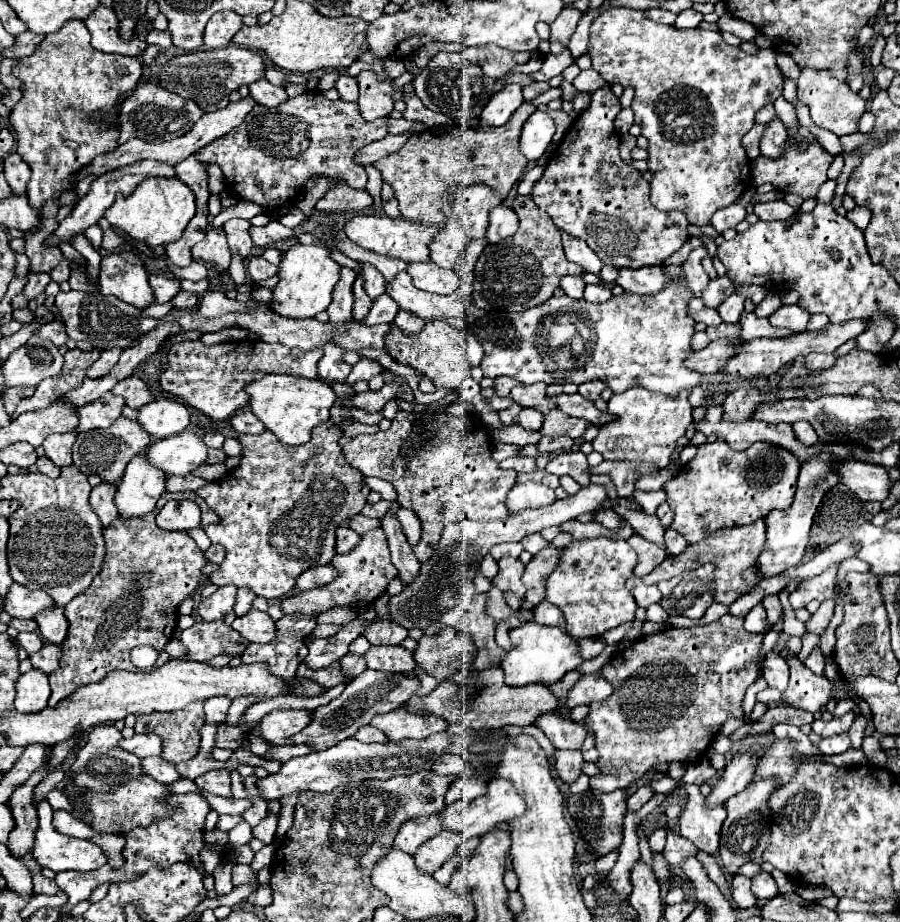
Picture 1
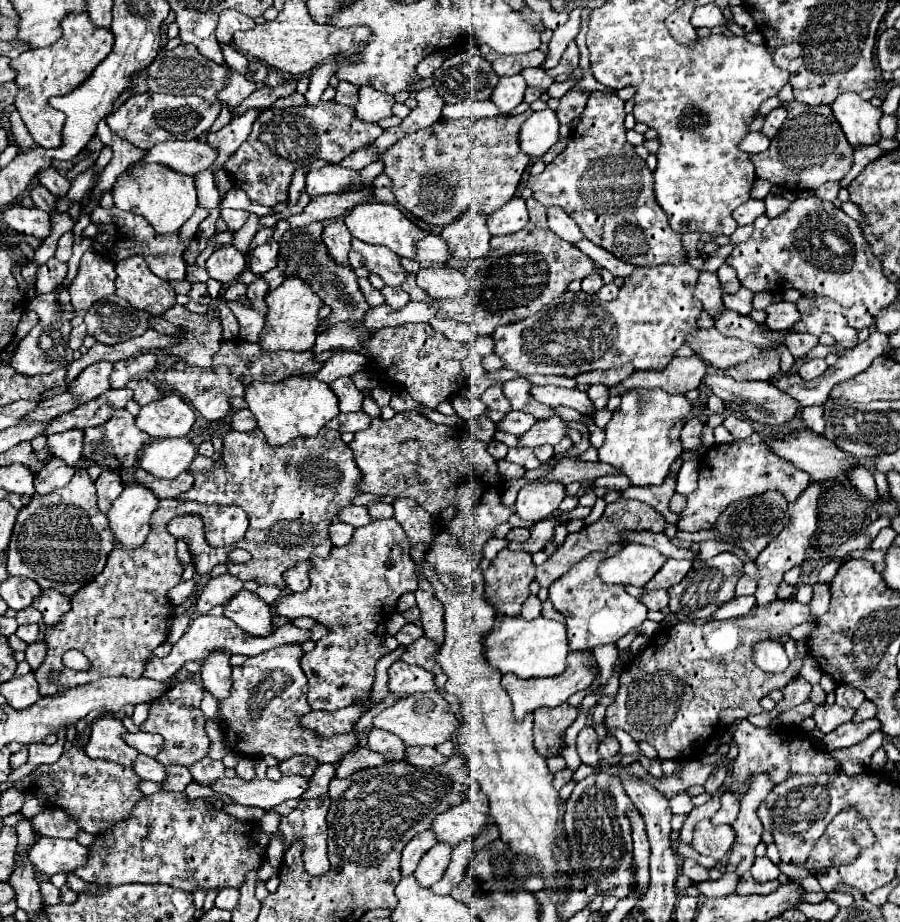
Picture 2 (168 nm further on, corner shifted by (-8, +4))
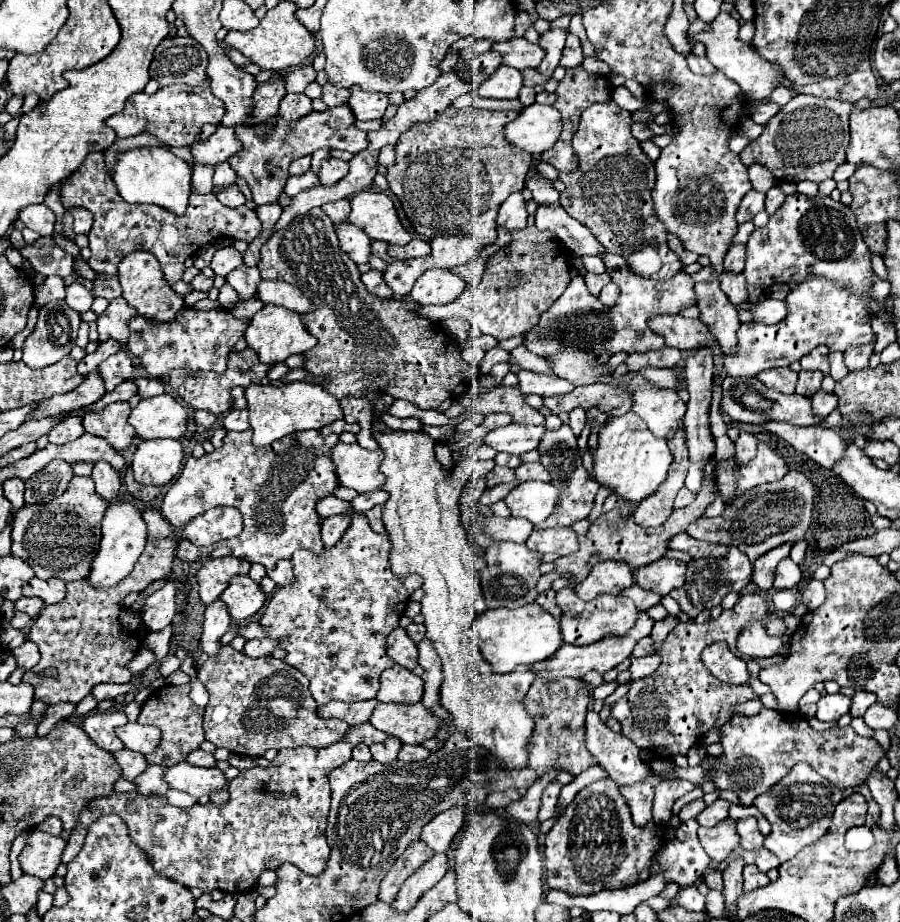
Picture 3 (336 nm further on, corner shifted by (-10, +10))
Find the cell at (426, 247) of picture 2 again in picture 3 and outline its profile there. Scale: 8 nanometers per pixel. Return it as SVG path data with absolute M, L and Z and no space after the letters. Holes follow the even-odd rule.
M413 239L411 243L407 243L403 247L397 247L397 245L389 247L389 255L393 255L393 257L397 255L397 259L401 259L401 261L413 259L413 257L425 257L429 251L431 251L431 247L423 239Z

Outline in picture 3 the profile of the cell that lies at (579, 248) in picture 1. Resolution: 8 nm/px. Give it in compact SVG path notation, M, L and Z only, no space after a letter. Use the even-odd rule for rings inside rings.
M533 175L533 177L529 177L527 187L531 189L533 199L537 203L541 203L541 205L559 205L559 191L547 179Z

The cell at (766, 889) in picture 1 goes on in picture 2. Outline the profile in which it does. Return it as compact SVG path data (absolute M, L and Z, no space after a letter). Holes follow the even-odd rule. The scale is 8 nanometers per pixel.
M757 857L753 867L751 867L751 875L755 877L755 881L765 883L765 881L775 881L779 877L779 869L775 867L775 863L771 863L767 857Z

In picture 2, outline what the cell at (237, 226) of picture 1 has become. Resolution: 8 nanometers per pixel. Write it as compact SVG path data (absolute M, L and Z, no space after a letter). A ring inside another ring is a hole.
M221 209L221 217L227 223L229 231L237 231L245 225L249 213L247 211L237 211L237 209Z

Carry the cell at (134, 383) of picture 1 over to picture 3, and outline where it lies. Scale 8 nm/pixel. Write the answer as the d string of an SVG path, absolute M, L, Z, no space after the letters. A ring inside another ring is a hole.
M139 377L139 379L133 379L133 381L137 383L137 387L139 387L139 395L141 395L143 399L147 399L147 397L155 397L155 395L159 395L159 393L165 391L165 387L163 387L163 383L161 383L159 379Z

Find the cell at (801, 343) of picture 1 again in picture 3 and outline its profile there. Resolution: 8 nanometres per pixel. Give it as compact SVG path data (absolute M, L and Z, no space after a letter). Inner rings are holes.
M657 315L655 319L649 319L649 327L665 337L665 345L677 347L681 351L697 351L701 347L709 347L717 355L723 353L709 325L705 325L701 319L685 319L681 315Z

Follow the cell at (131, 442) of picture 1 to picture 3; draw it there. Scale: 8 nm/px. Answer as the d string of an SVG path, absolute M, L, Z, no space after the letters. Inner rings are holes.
M111 403L99 413L87 413L83 417L83 427L87 433L107 439L117 451L125 451L137 437L135 429L129 425L127 417L131 413L129 403Z

